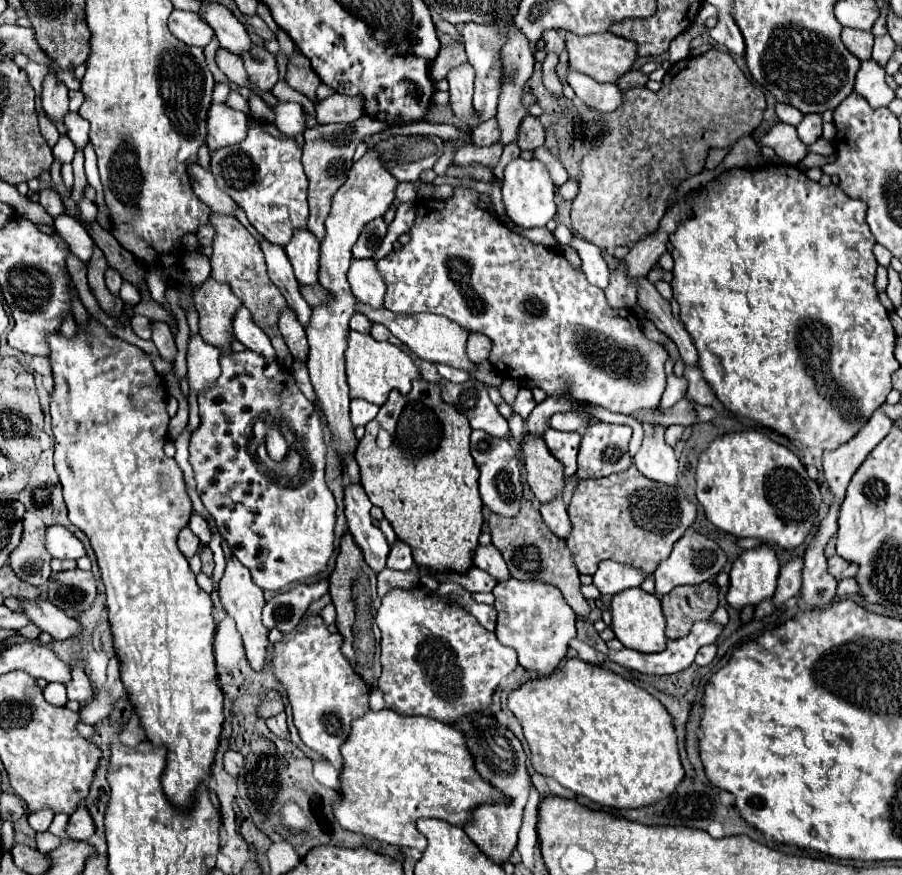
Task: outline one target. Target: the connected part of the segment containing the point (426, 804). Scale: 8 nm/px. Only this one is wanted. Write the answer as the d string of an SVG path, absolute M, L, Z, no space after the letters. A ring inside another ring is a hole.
M390 709L376 713L368 711L364 717L352 721L352 733L340 751L344 759L344 769L340 773L342 793L340 801L334 805L334 817L344 829L372 837L380 843L416 847L418 851L424 851L426 837L416 831L418 819L434 817L464 827L470 821L472 809L484 803L510 803L510 799L504 799L504 795L494 789L494 785L486 783L486 779L482 779L482 775L476 771L464 733L452 725L428 717L404 717Z

